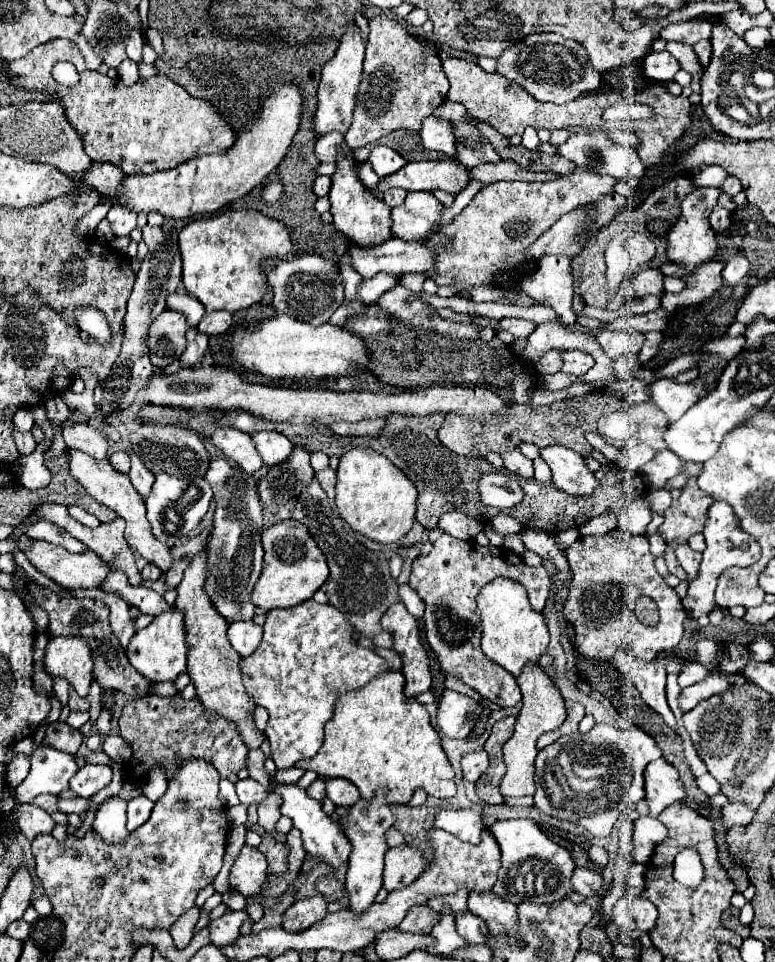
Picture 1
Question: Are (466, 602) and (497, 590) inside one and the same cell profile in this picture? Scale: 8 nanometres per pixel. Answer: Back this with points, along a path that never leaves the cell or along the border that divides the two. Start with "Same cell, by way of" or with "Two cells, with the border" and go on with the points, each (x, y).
Two cells, with the border (478, 597), (477, 602), (480, 617), (482, 618), (482, 651), (488, 659), (491, 659), (508, 672)

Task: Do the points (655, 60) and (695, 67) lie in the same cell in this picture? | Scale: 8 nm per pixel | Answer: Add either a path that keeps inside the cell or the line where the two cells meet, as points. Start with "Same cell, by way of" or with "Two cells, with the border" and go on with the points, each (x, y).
Two cells, with the border (666, 50), (669, 51), (679, 61), (681, 68)

